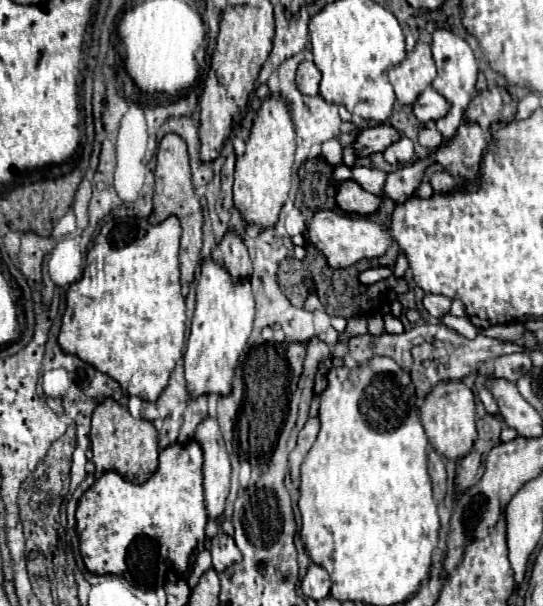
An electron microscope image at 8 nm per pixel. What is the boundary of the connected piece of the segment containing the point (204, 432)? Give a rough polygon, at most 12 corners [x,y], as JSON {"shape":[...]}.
{"shape":[[216,416],[196,428],[204,450],[204,498],[218,518],[230,490],[230,460]]}

